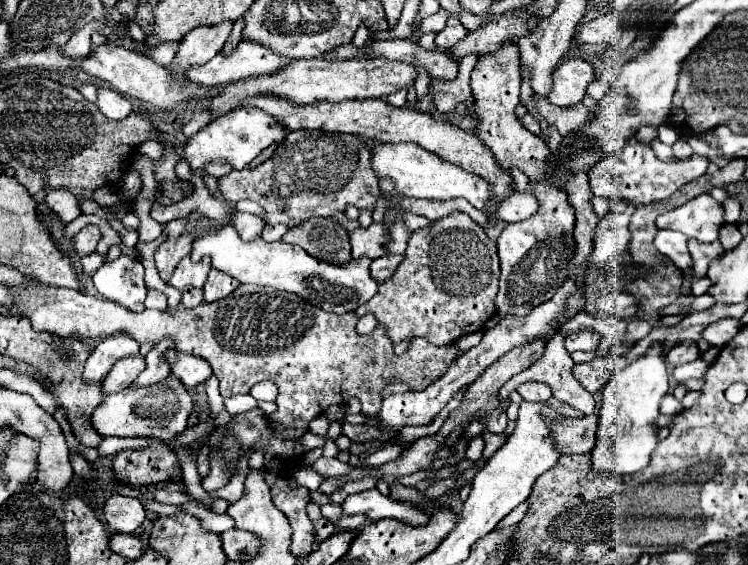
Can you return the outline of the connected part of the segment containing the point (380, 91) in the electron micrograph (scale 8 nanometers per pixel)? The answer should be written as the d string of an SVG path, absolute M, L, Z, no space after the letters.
M292 59L284 69L250 77L232 85L224 87L224 95L212 99L210 117L216 119L220 115L226 115L232 111L232 107L242 105L242 101L256 93L276 93L284 97L290 103L308 105L314 101L344 101L344 99L370 99L370 97L386 97L390 93L396 93L398 89L408 89L414 85L414 79L418 77L418 71L410 65L388 61L388 59L346 59L346 61L326 61L326 59Z

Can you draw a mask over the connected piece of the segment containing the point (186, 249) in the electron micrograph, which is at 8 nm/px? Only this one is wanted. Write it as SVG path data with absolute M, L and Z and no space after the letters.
M194 231L174 237L174 239L168 239L156 249L154 261L156 261L156 269L162 277L162 281L166 281L166 283L170 281L180 259L192 251L192 241L194 241Z

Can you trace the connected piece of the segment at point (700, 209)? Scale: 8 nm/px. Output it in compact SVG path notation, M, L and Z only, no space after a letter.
M698 195L682 207L670 209L656 219L658 229L680 231L698 241L718 239L718 229L724 219L724 209L710 195Z

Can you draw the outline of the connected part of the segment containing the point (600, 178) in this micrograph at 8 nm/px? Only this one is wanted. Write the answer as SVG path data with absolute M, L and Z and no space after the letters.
M630 141L620 153L612 153L612 157L604 157L604 161L598 161L592 171L588 171L588 179L590 179L590 189L608 189L608 195L600 195L598 197L606 197L612 201L626 201L632 205L648 205L654 201L662 201L668 199L674 191L678 191L682 185L686 185L688 181L700 177L706 173L708 169L708 159L692 153L688 159L682 161L660 161L656 157L656 153L650 149L650 145L640 145L636 141Z

